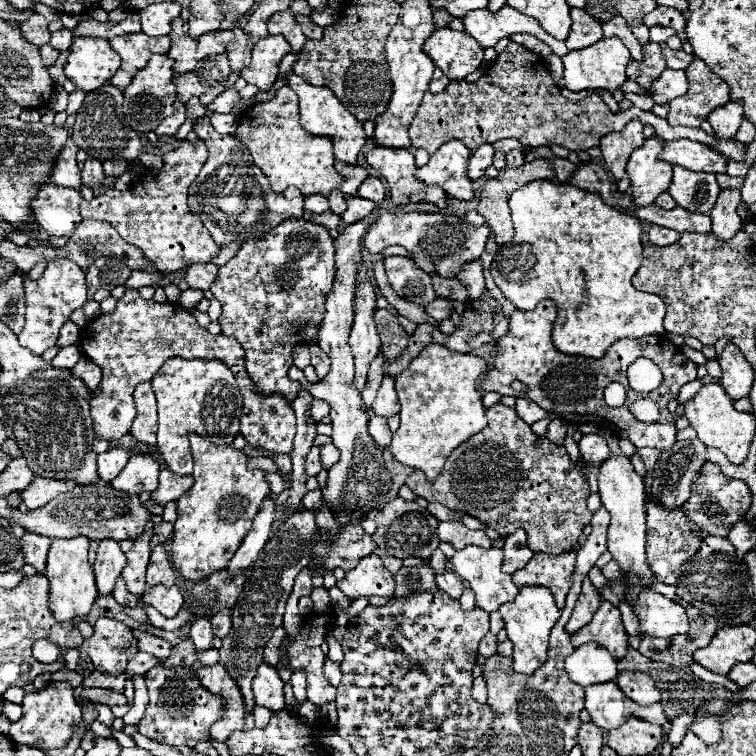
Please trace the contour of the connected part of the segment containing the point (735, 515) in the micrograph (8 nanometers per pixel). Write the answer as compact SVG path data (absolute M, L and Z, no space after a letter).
M707 461L701 469L697 485L693 485L693 497L683 505L683 509L691 521L691 529L699 529L703 535L727 537L729 529L739 521L741 513L749 509L751 499L751 491L743 481L725 477L715 463Z

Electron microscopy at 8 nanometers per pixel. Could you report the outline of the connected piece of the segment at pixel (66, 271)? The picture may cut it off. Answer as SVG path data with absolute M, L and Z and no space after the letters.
M55 261L53 265L47 265L41 279L37 279L37 281L25 279L27 311L25 311L25 327L19 333L19 343L23 347L41 355L45 349L49 349L57 343L59 329L69 319L71 291L73 291L73 285L77 285L77 281L79 281L79 271L81 271L79 265L75 265L73 261Z

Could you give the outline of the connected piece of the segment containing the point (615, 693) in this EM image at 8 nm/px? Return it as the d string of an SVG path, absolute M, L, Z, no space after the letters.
M615 681L585 687L585 709L589 711L591 721L605 731L621 727L629 715L643 717L661 727L669 721L661 703L641 707L633 699L629 699Z

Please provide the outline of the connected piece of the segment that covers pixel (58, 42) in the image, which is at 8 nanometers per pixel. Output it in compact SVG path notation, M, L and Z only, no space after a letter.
M67 29L57 31L57 33L51 35L51 45L53 45L57 51L65 51L65 49L69 49L71 43L73 43L73 35L71 35Z

